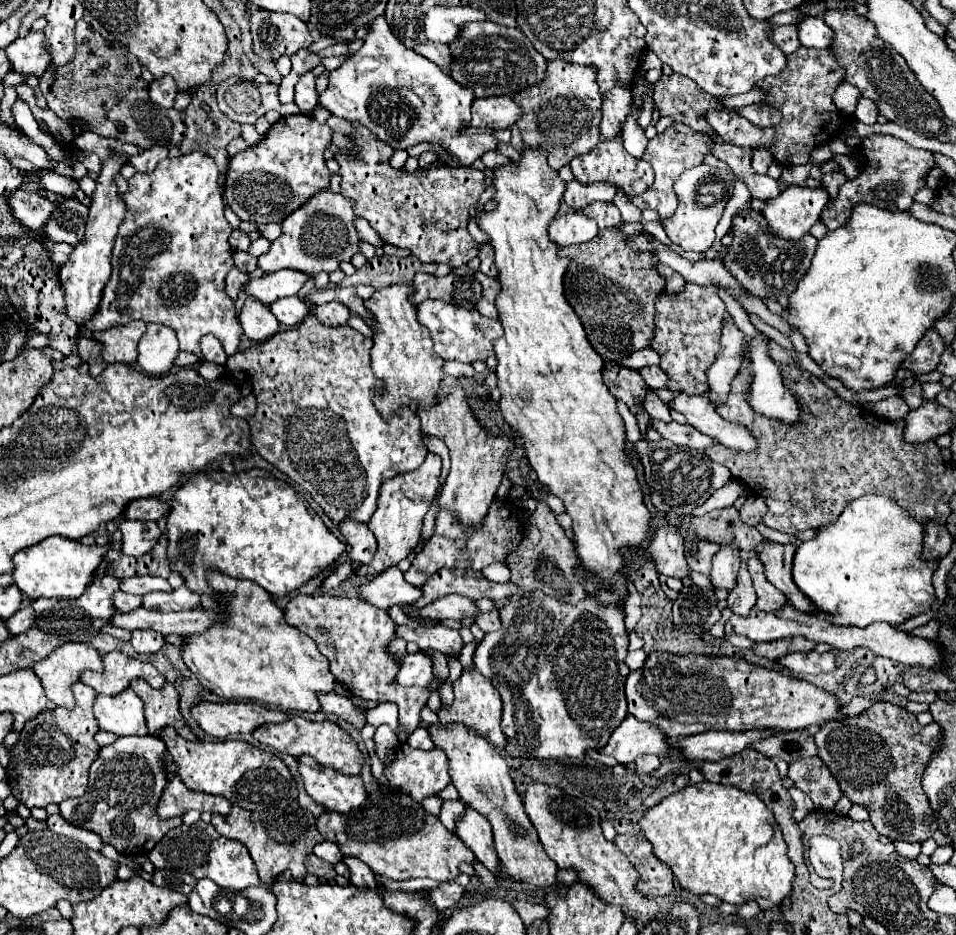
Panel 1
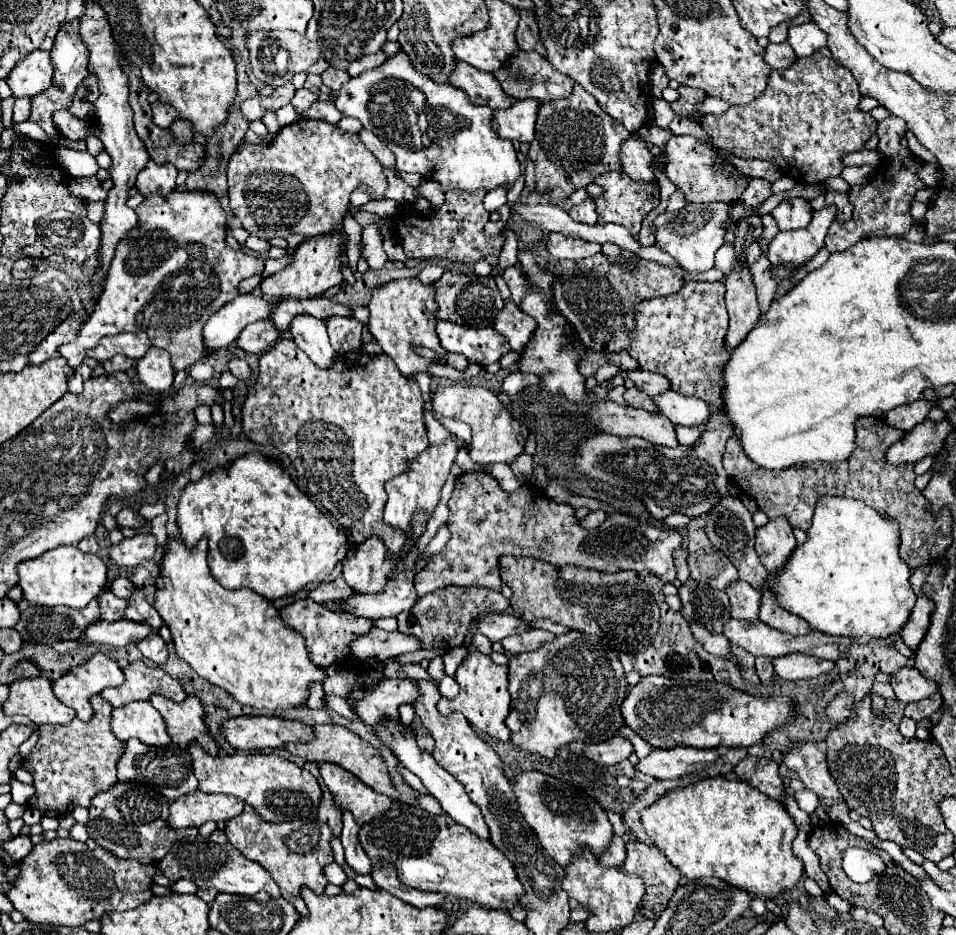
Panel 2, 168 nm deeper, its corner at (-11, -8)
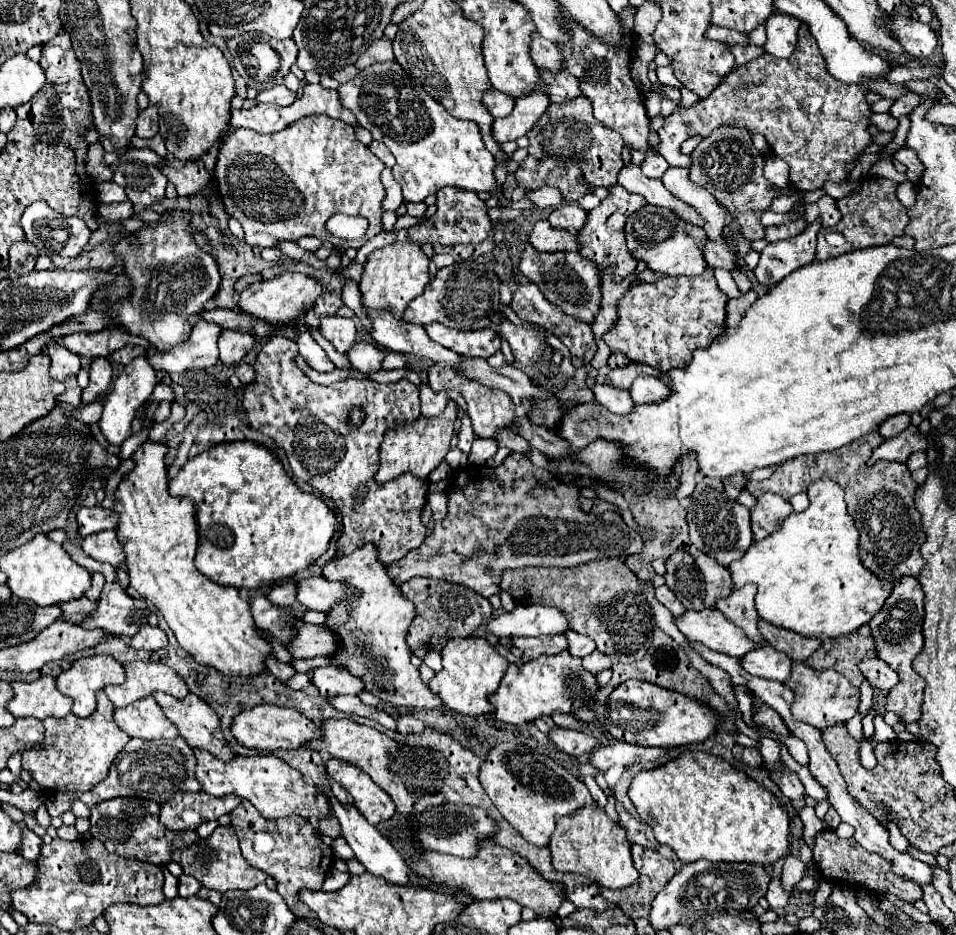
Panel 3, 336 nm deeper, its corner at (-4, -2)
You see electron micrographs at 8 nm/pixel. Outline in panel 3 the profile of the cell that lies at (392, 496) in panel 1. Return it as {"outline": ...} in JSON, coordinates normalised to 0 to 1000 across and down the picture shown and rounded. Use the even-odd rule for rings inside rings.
{"outline":[[[474,431],[468,433],[468,437],[457,444],[457,446],[442,446],[438,444],[436,450],[432,450],[430,455],[422,455],[422,457],[411,457],[407,459],[407,463],[403,463],[403,472],[399,474],[399,499],[392,508],[392,517],[399,521],[409,512],[415,512],[417,508],[430,506],[436,512],[447,512],[451,508],[451,504],[465,491],[470,476],[472,476],[472,467],[474,467],[474,452],[478,448],[478,437]]]}

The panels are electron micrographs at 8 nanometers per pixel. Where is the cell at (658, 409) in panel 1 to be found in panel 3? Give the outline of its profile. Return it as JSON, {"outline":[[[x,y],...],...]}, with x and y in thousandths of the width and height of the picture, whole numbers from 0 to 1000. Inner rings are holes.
{"outline":[[[624,410],[620,414],[620,420],[622,420],[624,431],[629,431],[633,437],[637,437],[639,442],[645,442],[645,444],[658,444],[664,435],[664,429],[658,425],[656,416]]]}

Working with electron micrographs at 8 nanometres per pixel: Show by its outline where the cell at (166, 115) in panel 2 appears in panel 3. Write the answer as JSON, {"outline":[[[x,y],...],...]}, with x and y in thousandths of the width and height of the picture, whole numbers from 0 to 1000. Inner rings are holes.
{"outline":[[[156,112],[154,117],[145,119],[143,125],[143,147],[162,147],[166,142],[166,123],[164,123],[164,112]]]}

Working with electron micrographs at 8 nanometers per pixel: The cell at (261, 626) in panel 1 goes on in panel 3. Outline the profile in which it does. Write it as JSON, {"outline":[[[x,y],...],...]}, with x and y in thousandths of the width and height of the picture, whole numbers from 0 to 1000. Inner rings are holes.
{"outline":[[[150,474],[147,480],[139,484],[141,502],[127,514],[120,527],[120,547],[124,549],[122,572],[131,581],[133,591],[133,609],[137,617],[137,626],[156,641],[166,656],[173,660],[177,673],[181,675],[185,688],[196,694],[200,703],[208,711],[223,713],[233,724],[267,724],[279,720],[279,703],[286,701],[286,690],[279,686],[277,675],[271,673],[265,664],[260,641],[252,639],[248,628],[229,626],[219,617],[210,615],[204,604],[204,587],[206,587],[206,557],[204,557],[204,542],[198,534],[179,532],[175,527],[175,499],[173,499],[175,478],[171,474]]]}

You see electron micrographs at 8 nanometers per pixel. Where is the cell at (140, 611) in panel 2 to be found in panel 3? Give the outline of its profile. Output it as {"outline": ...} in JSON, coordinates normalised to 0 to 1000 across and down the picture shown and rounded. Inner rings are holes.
{"outline":[[[112,624],[104,643],[101,643],[101,656],[97,656],[97,660],[91,660],[89,664],[85,664],[85,668],[89,673],[112,673],[116,679],[135,679],[139,681],[145,673],[145,668],[150,664],[141,662],[141,649],[139,643],[129,630],[127,626],[120,624]]]}

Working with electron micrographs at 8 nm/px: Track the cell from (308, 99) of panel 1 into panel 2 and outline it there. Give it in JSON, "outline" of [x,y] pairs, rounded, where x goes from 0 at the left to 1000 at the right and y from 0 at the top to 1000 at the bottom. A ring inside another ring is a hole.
{"outline":[[[312,95],[303,110],[305,110],[305,114],[308,114],[312,121],[316,121],[316,119],[322,117],[331,106],[333,106],[331,99],[326,99],[326,97],[322,97],[322,95]]]}

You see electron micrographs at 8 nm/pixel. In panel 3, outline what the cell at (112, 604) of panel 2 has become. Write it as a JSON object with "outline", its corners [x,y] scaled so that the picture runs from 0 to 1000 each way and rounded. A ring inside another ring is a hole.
{"outline":[[[83,639],[83,641],[70,643],[68,647],[64,647],[64,651],[68,651],[68,656],[66,656],[68,664],[83,666],[83,664],[89,664],[89,660],[97,658],[97,653],[101,651],[101,645],[91,639]]]}

